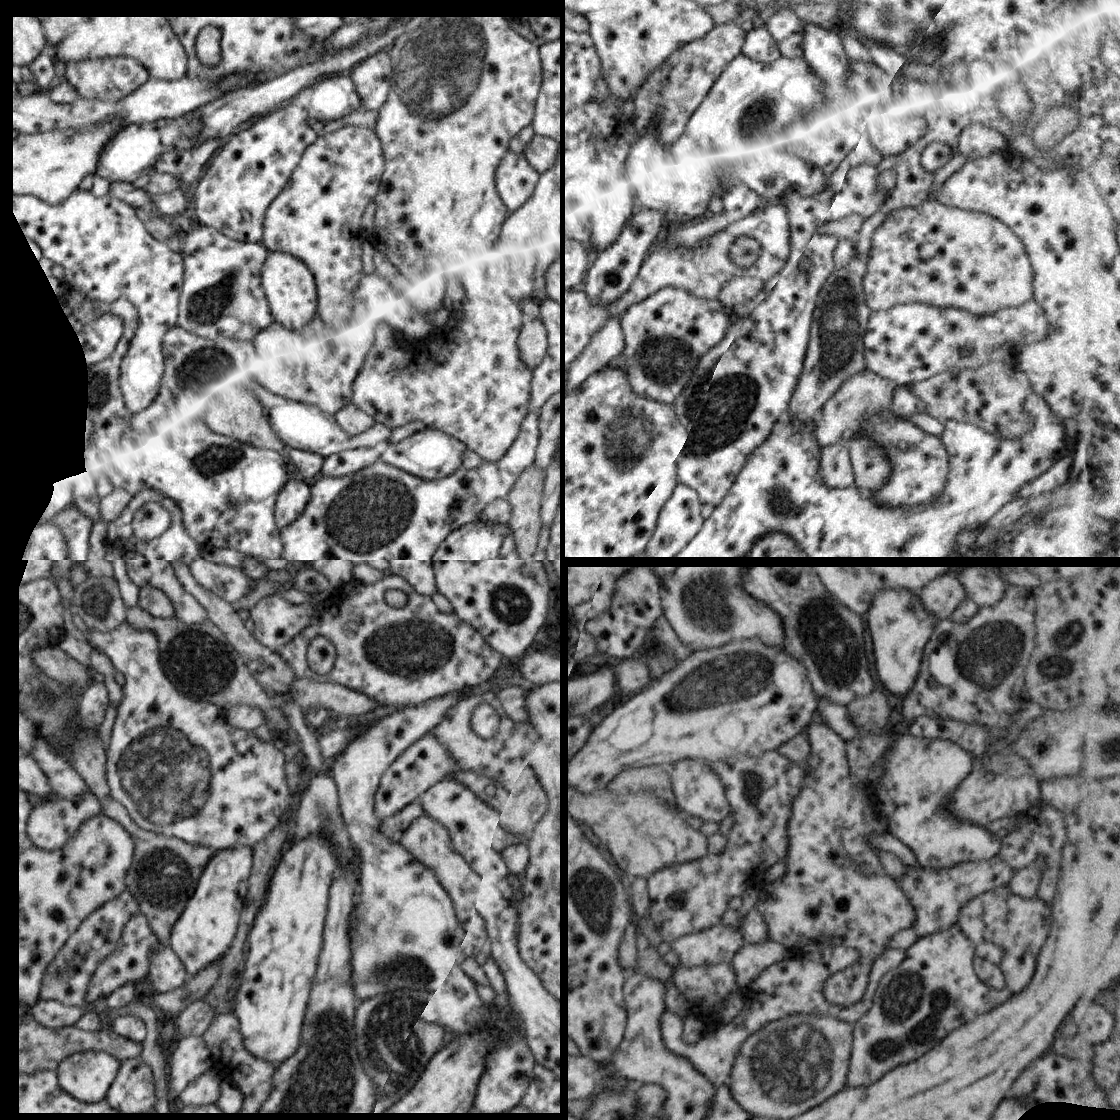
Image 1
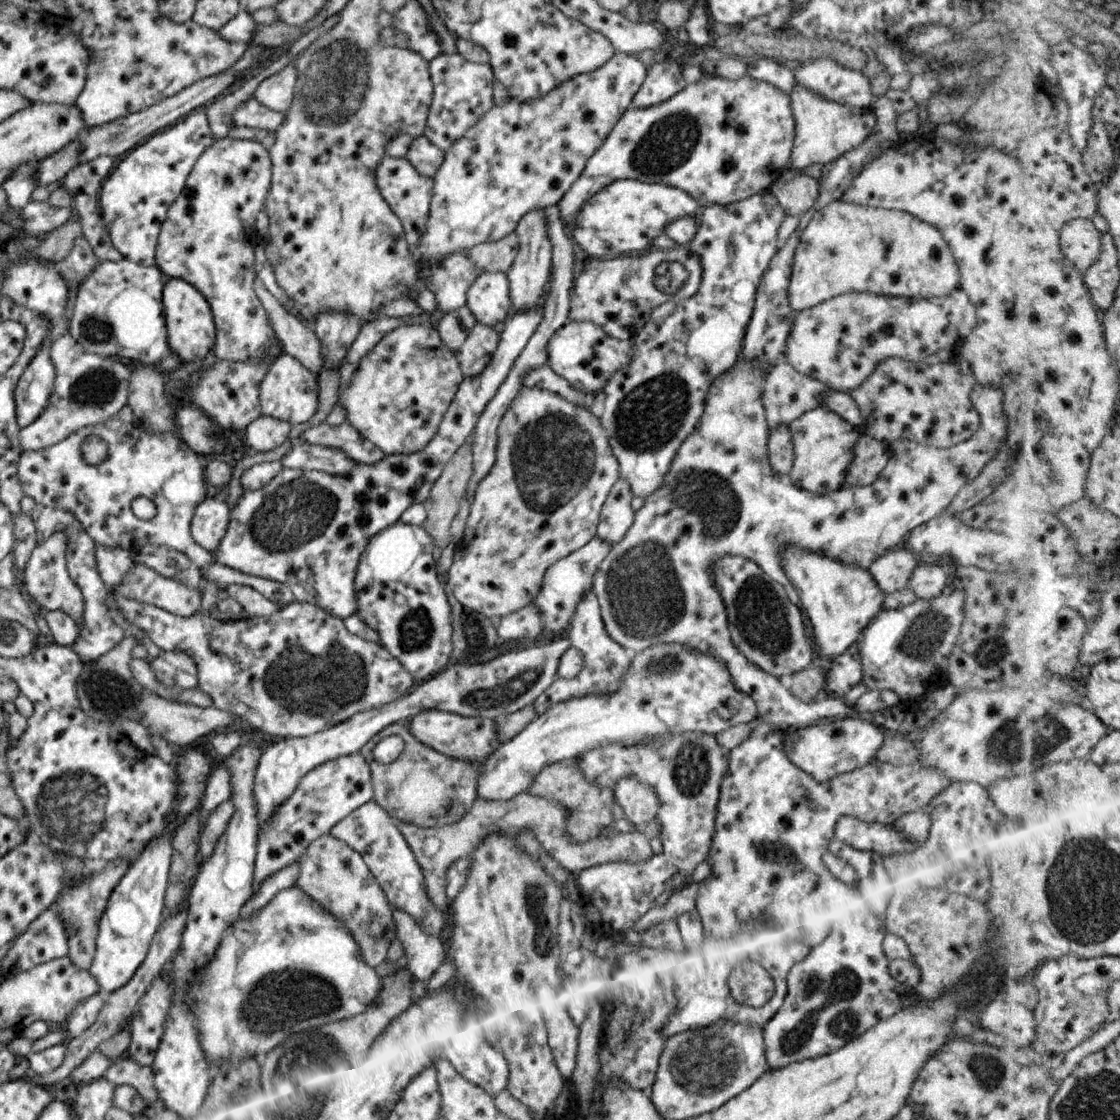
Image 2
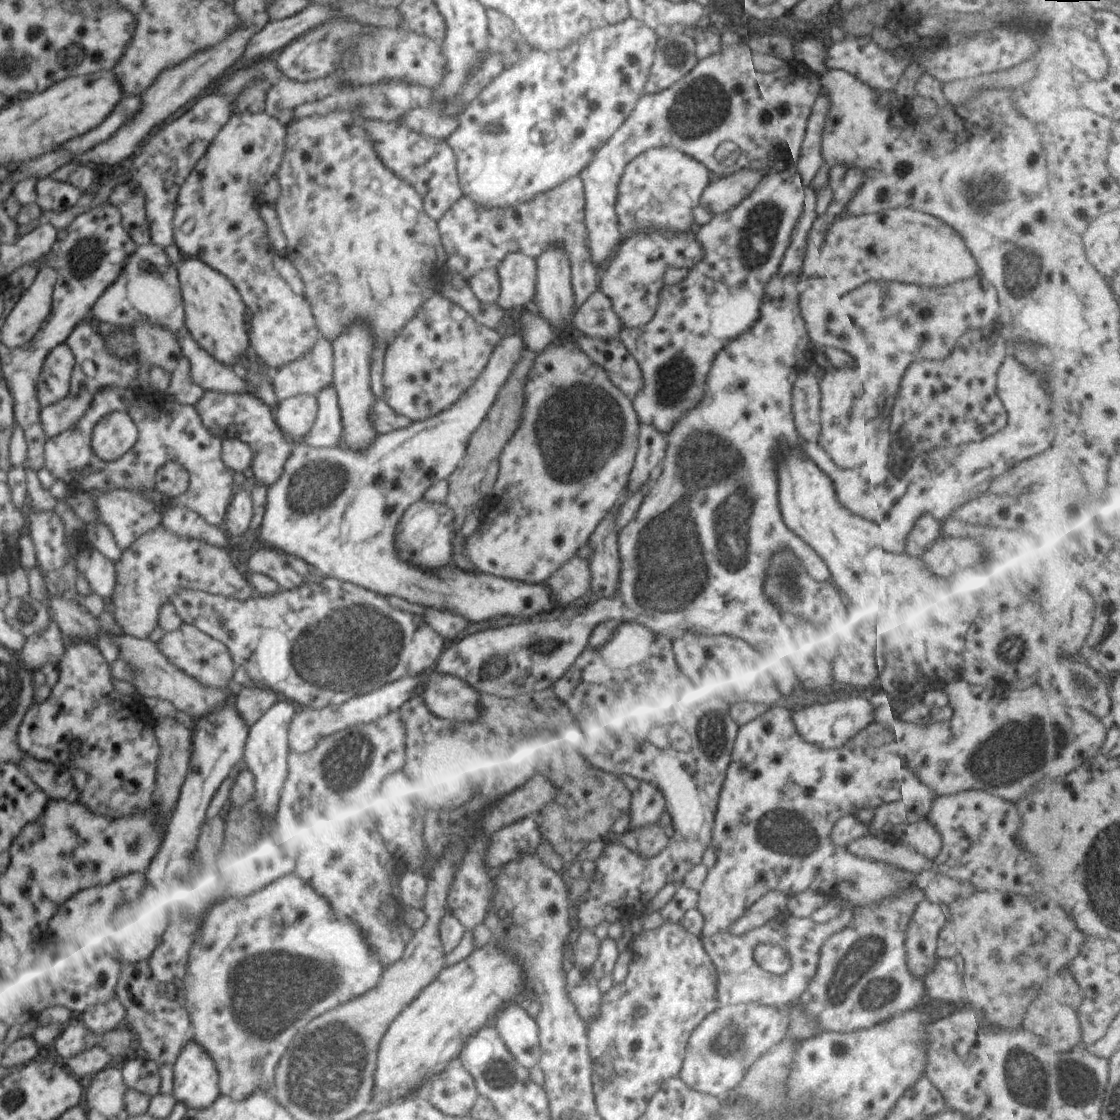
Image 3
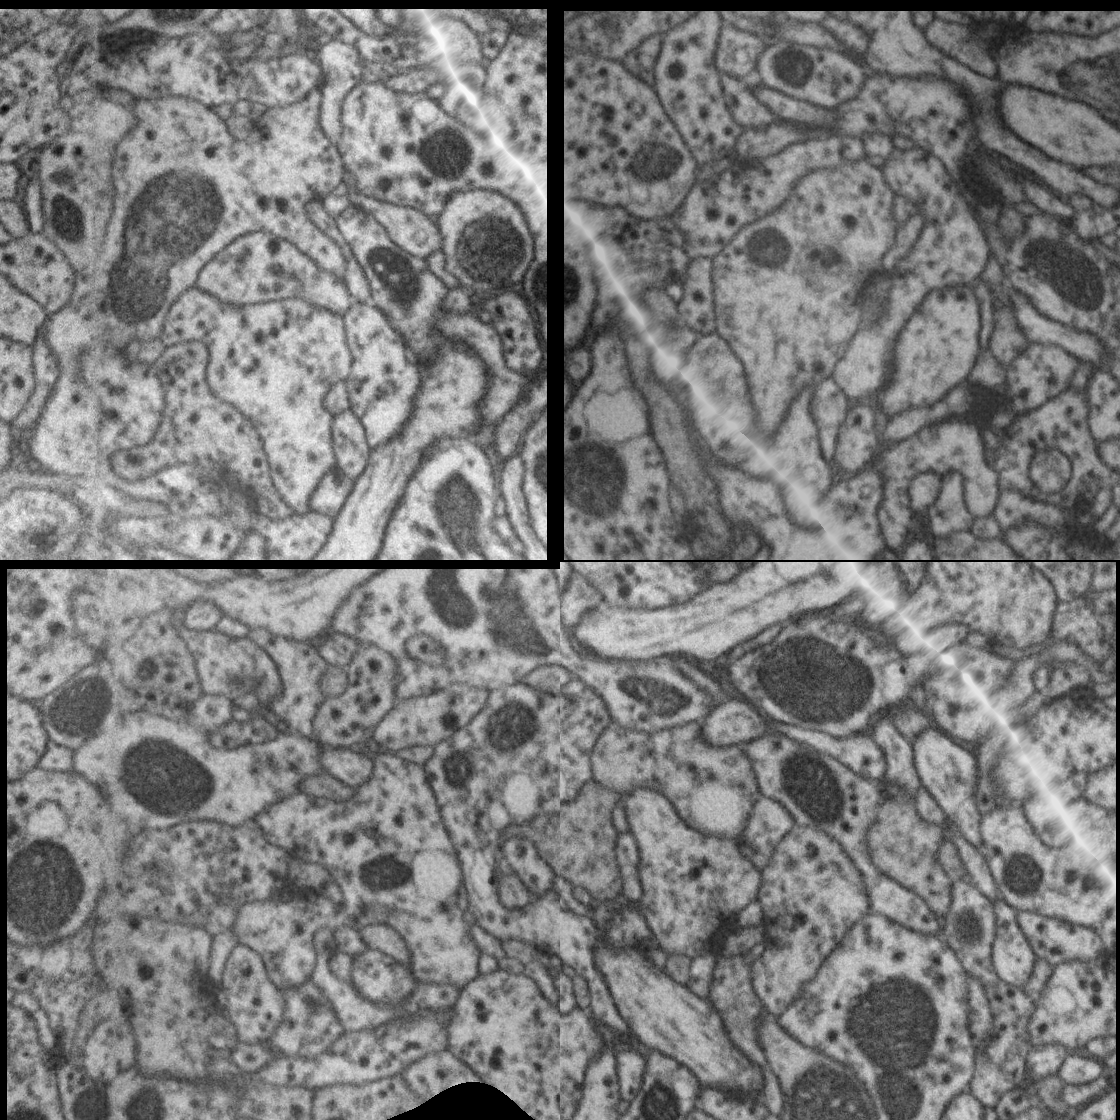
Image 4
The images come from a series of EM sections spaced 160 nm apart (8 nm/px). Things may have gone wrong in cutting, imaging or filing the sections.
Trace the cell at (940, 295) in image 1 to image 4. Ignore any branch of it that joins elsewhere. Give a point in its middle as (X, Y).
(260, 267)

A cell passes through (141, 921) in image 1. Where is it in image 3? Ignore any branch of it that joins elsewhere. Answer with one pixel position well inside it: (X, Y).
(74, 973)

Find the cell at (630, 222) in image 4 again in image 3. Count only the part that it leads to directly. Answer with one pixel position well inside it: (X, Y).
(555, 218)

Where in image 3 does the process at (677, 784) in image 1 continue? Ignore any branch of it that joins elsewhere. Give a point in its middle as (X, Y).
(646, 805)

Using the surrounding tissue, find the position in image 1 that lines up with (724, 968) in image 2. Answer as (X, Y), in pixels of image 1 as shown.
(801, 976)

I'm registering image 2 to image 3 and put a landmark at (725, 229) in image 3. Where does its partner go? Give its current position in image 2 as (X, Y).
(698, 257)

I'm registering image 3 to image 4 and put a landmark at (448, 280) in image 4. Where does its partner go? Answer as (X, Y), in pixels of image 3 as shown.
(699, 233)

